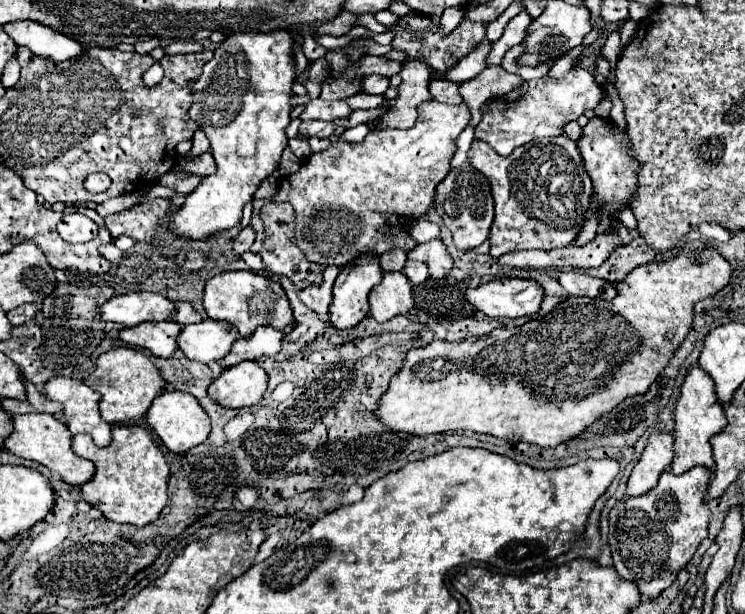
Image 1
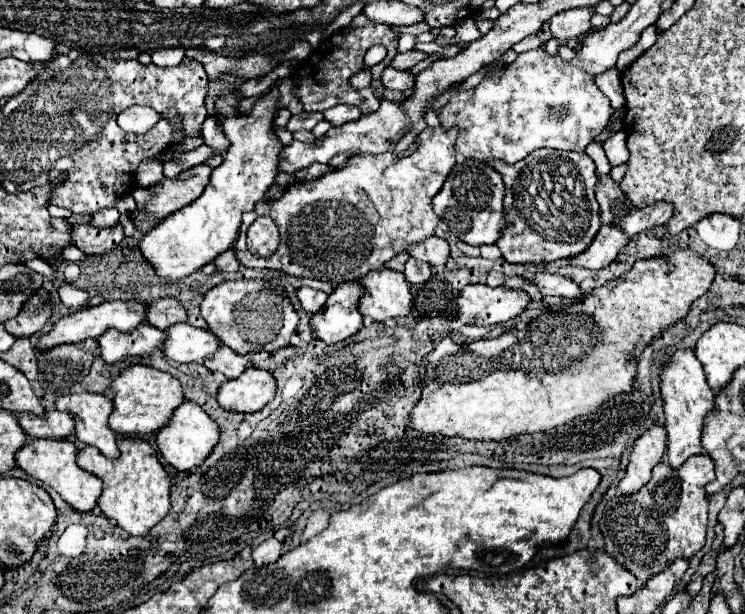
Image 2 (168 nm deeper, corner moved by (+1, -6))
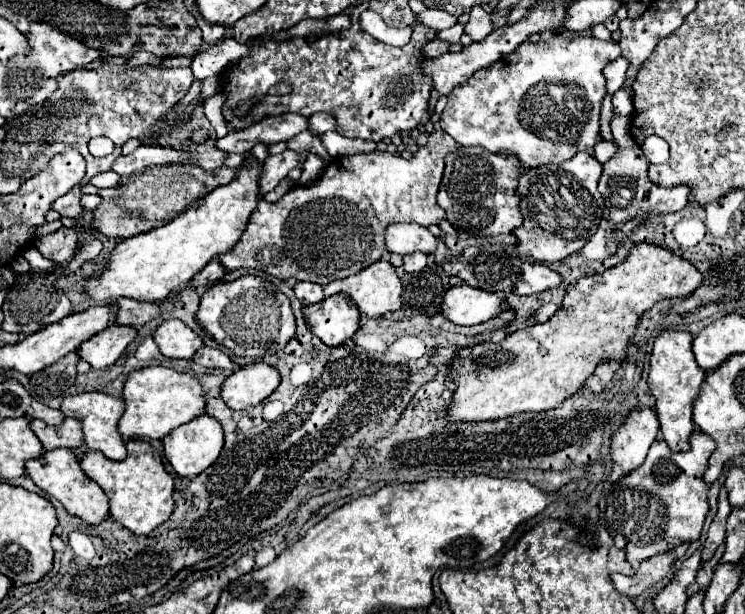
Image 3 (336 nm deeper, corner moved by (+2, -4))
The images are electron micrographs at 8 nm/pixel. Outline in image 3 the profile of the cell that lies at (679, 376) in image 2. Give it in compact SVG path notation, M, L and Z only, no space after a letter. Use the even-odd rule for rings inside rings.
M665 330L655 338L651 352L651 368L649 368L649 390L655 396L655 412L659 416L663 440L669 444L673 452L689 450L689 436L693 432L691 408L695 394L699 394L699 386L705 378L705 370L701 370L691 352L693 336L689 332L673 332Z

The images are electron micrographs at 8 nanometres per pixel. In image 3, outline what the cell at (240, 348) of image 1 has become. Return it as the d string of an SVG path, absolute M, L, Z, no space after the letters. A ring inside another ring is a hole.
M201 346L195 354L193 354L193 360L205 368L221 368L221 370L231 370L233 362L231 358L219 350L219 348L209 348L209 346Z

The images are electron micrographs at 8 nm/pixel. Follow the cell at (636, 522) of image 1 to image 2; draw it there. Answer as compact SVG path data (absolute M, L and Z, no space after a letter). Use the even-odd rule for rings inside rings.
M692 456L682 464L682 468L674 470L668 464L658 464L652 472L652 480L634 496L616 496L606 504L604 516L600 520L600 532L604 536L604 550L610 558L614 558L620 566L624 566L628 572L632 572L640 586L646 586L646 582L666 570L676 558L692 558L706 542L706 530L708 530L708 496L704 492L704 486L714 480L714 462L704 456Z

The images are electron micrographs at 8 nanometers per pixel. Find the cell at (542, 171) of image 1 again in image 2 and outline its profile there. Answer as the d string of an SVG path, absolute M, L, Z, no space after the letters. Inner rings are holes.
M540 148L516 164L502 164L502 160L490 160L488 164L500 172L506 184L506 226L496 240L506 262L546 264L584 252L590 240L594 240L600 228L600 206L594 196L598 178L590 156Z

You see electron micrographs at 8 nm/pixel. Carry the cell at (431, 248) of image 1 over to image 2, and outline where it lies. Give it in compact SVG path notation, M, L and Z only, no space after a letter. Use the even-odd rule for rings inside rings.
M432 236L432 238L424 240L422 244L414 244L414 248L408 248L408 252L416 260L422 260L430 266L444 266L448 262L448 256L450 256L448 242L444 238L438 238L438 236Z

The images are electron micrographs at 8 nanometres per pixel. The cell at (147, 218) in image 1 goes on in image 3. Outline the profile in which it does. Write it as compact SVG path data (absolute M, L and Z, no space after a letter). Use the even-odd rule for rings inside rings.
M59 228L35 242L35 248L47 258L53 260L57 266L69 262L75 256L75 250L79 246L77 234L71 228Z

